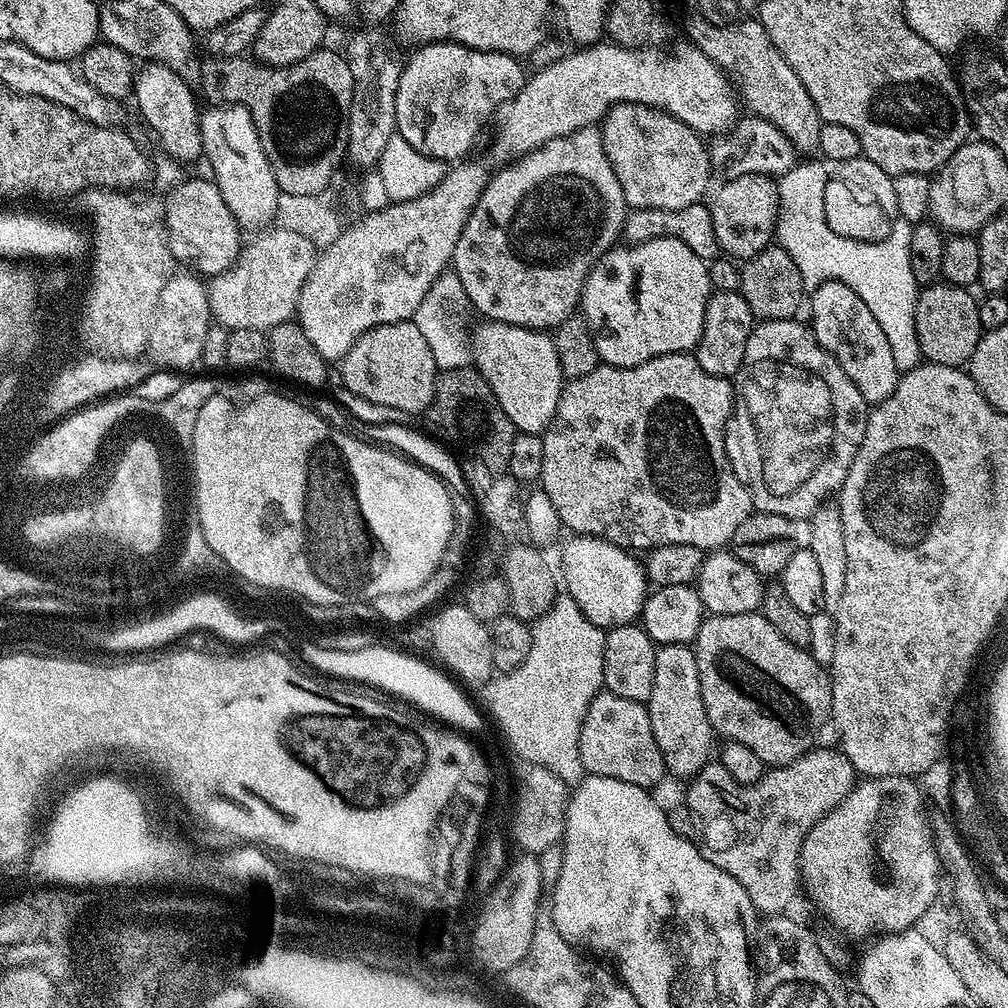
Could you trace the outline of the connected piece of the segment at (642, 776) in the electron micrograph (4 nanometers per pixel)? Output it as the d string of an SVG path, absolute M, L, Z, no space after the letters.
M607 690L597 692L588 703L580 727L578 750L589 776L618 778L618 782L630 782L649 790L655 789L655 784L666 776L664 759L650 726L647 707L630 698L618 698L618 694Z

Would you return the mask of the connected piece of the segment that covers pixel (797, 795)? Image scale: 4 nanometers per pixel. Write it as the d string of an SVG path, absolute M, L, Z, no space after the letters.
M813 747L805 756L794 762L772 766L759 776L753 784L742 784L732 776L719 762L709 762L703 770L691 779L686 803L700 816L700 839L702 851L714 866L721 868L729 881L742 886L748 895L748 904L756 907L760 914L780 914L798 892L798 857L806 834L811 829L808 822L800 822L798 802L822 802L822 790L834 790L835 747Z

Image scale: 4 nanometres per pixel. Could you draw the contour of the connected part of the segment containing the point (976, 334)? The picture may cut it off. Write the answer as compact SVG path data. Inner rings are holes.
M937 282L919 289L914 310L914 326L916 327L920 355L927 363L958 368L967 365L971 360L980 341L982 329L978 318L980 305L977 297L972 297L970 293L968 288L959 288L957 284L947 282Z

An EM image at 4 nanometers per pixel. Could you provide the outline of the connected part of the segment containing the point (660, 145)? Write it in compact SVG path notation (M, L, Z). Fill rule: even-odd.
M621 102L613 104L602 121L604 153L622 186L624 201L629 209L661 208L678 210L682 206L701 203L705 199L710 176L710 154L705 148L695 128L683 124L676 116L671 116L662 108L650 103Z

